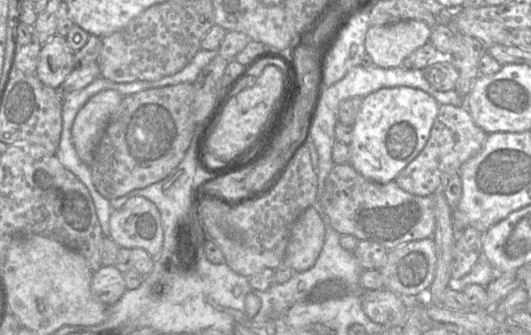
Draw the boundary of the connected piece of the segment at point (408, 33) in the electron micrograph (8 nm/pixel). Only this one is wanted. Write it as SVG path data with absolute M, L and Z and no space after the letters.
M419 20L370 26L365 37L365 50L376 66L399 67L413 51L428 43L430 36L431 28Z

